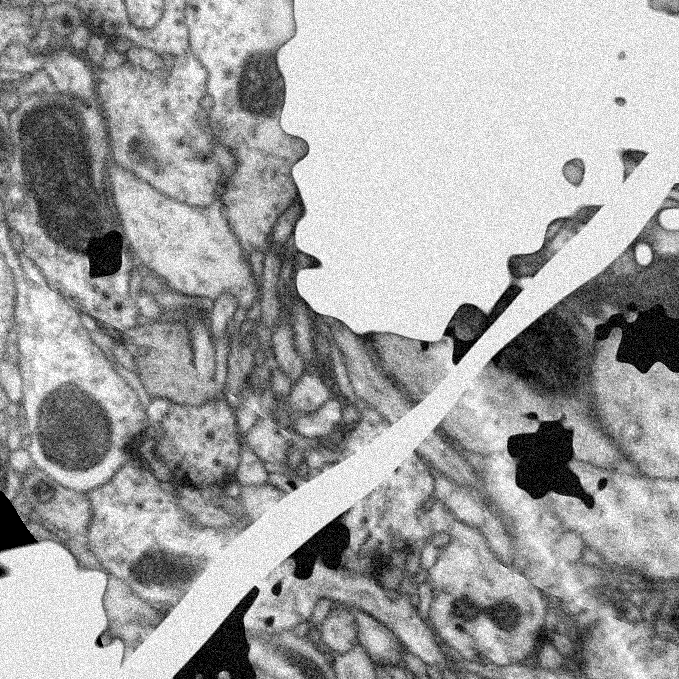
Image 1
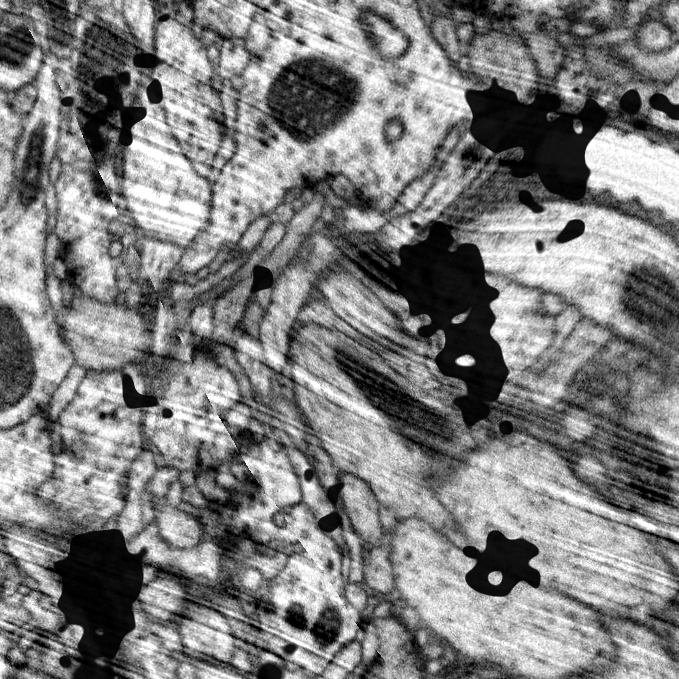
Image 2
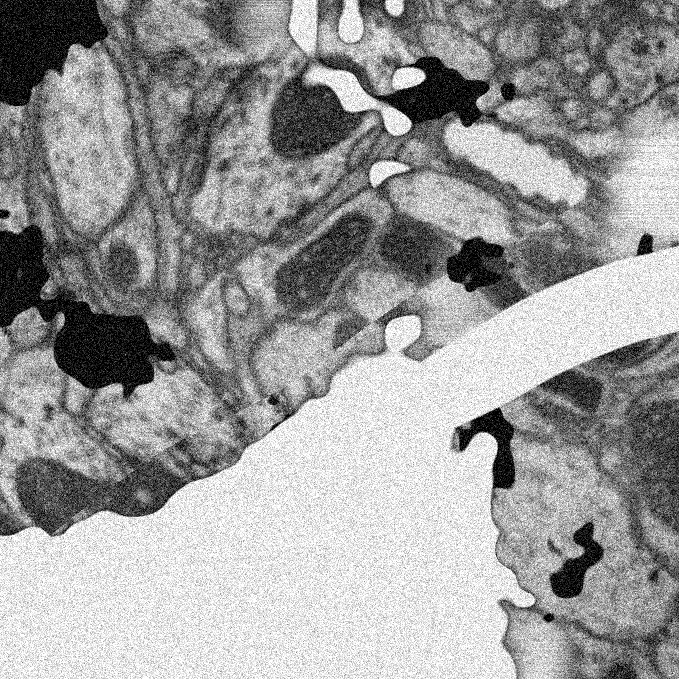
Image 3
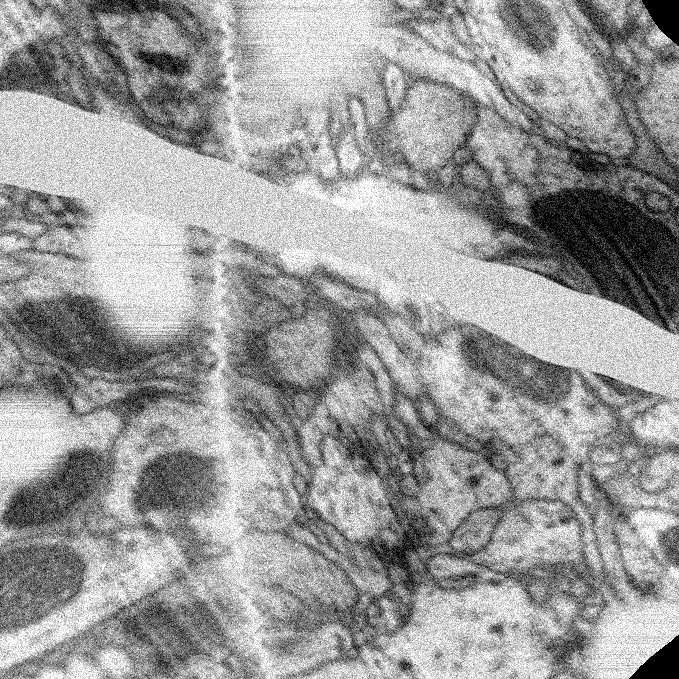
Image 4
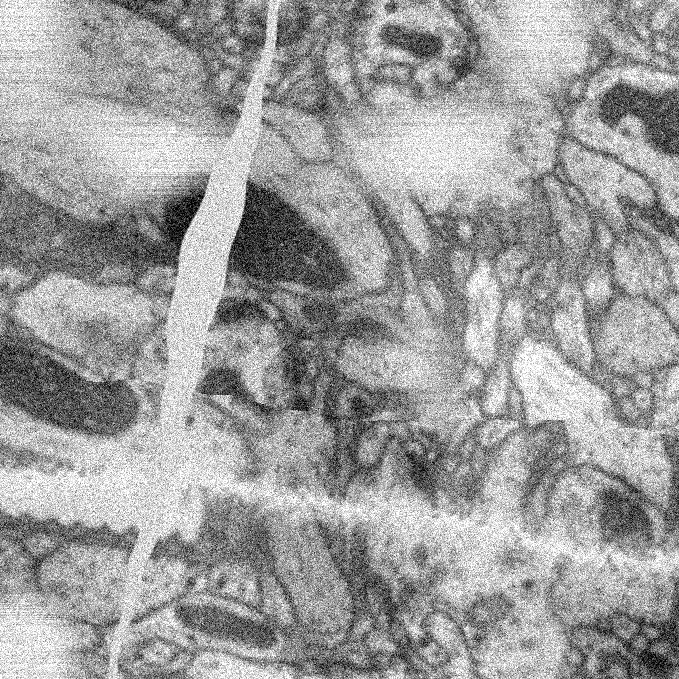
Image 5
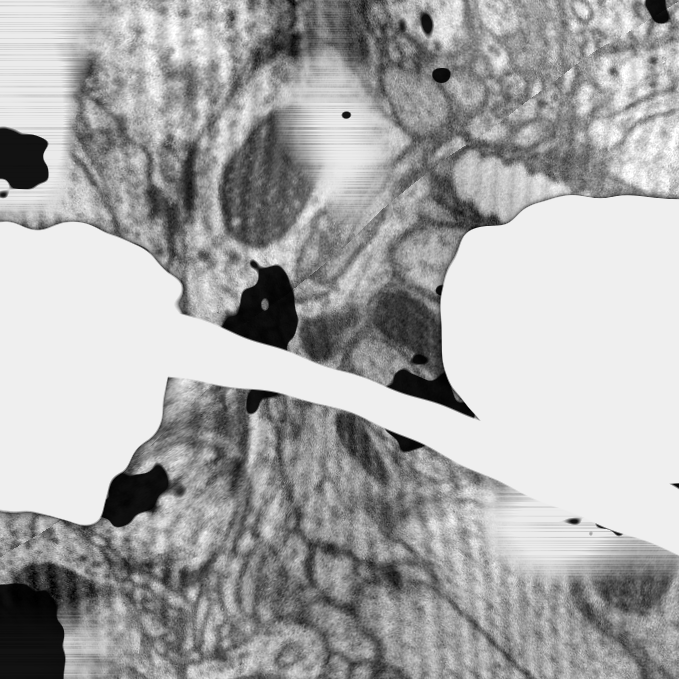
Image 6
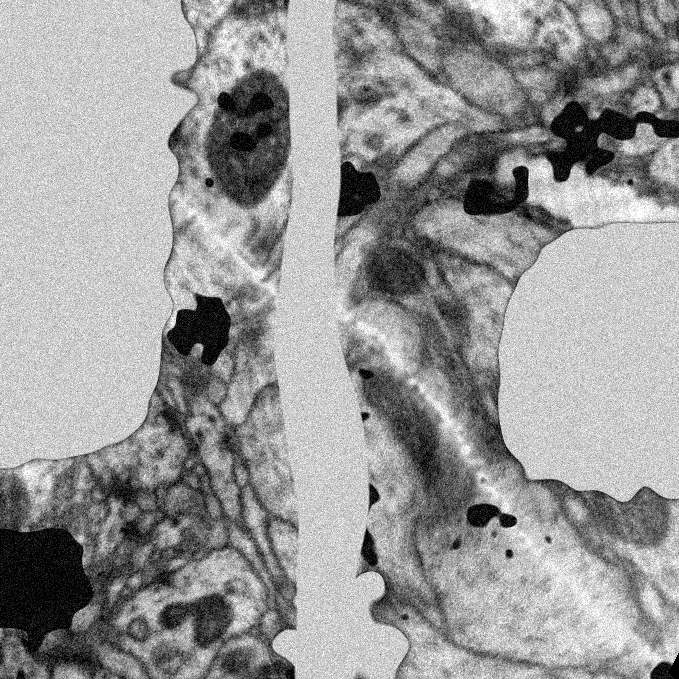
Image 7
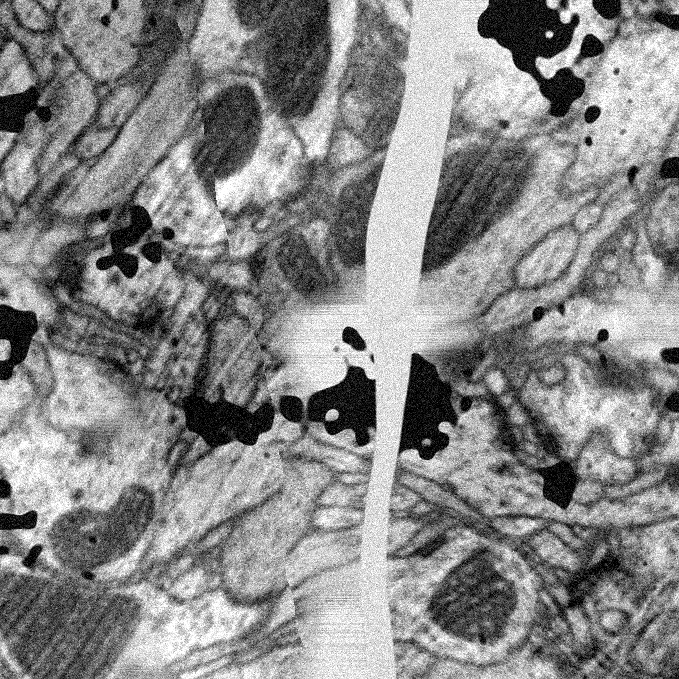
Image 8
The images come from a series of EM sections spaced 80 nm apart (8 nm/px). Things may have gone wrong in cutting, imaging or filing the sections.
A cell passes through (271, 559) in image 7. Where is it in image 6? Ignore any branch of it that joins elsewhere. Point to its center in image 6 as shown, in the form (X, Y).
(294, 555)

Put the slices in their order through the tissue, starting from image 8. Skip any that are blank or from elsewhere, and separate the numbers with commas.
8, 4, 5, 1, 2, 7, 6, 3

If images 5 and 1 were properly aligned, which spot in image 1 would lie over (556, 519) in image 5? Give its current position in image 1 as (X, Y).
(211, 145)

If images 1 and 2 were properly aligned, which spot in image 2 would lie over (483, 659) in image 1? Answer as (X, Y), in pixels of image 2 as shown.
(292, 665)

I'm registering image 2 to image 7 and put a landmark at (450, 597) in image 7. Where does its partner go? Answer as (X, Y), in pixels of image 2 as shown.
(454, 507)

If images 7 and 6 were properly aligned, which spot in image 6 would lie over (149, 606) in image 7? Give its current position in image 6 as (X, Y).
(211, 678)

